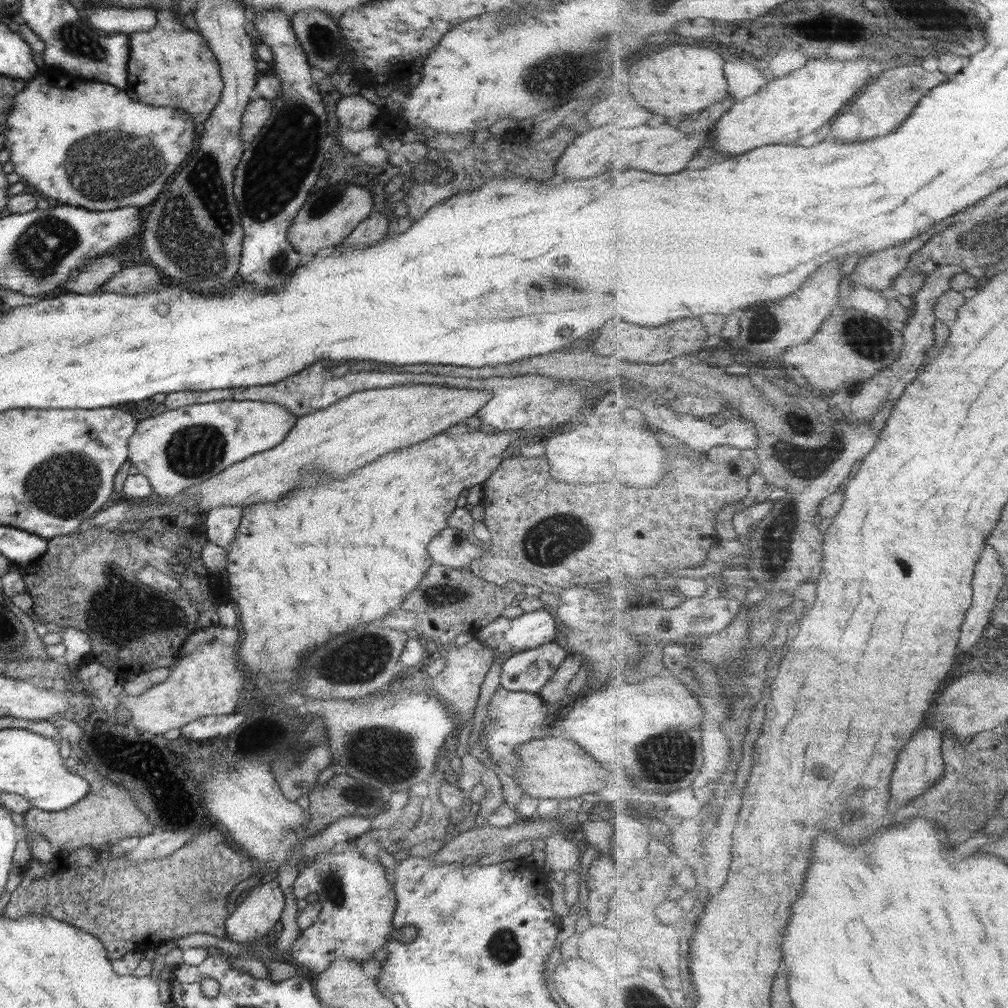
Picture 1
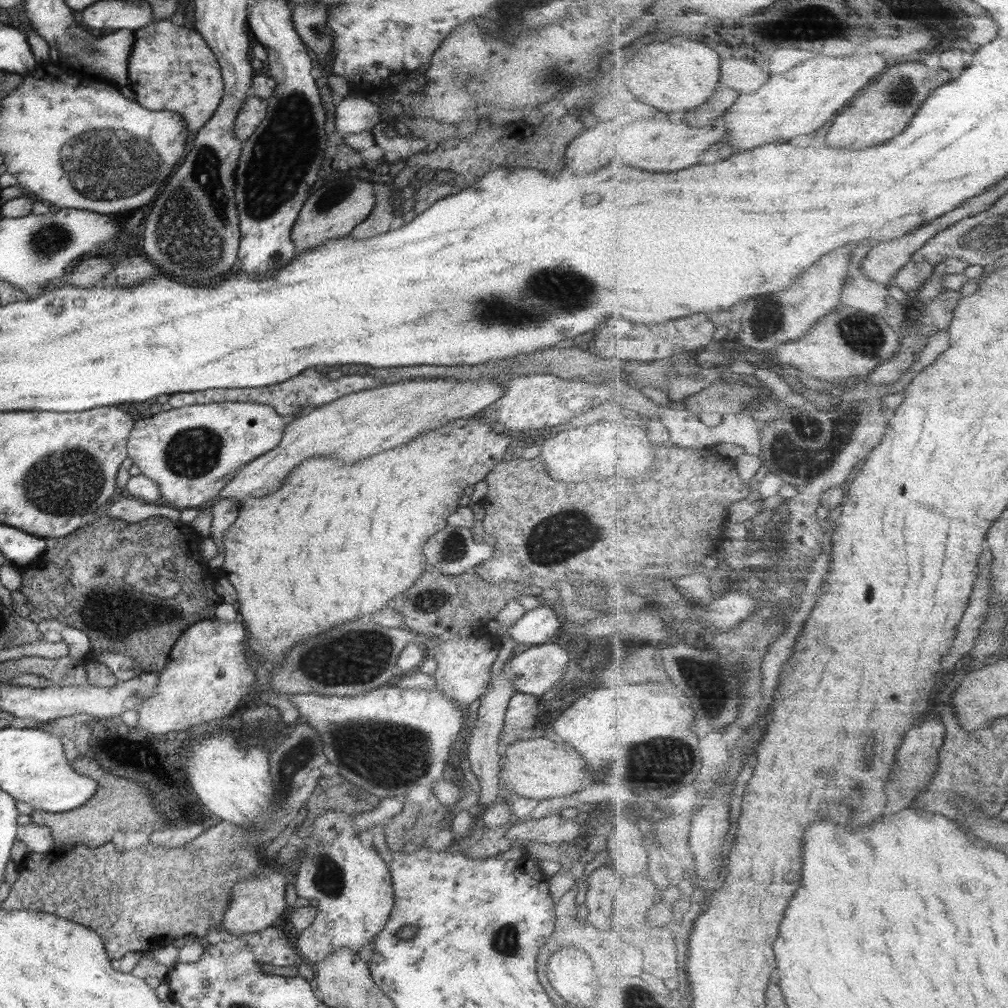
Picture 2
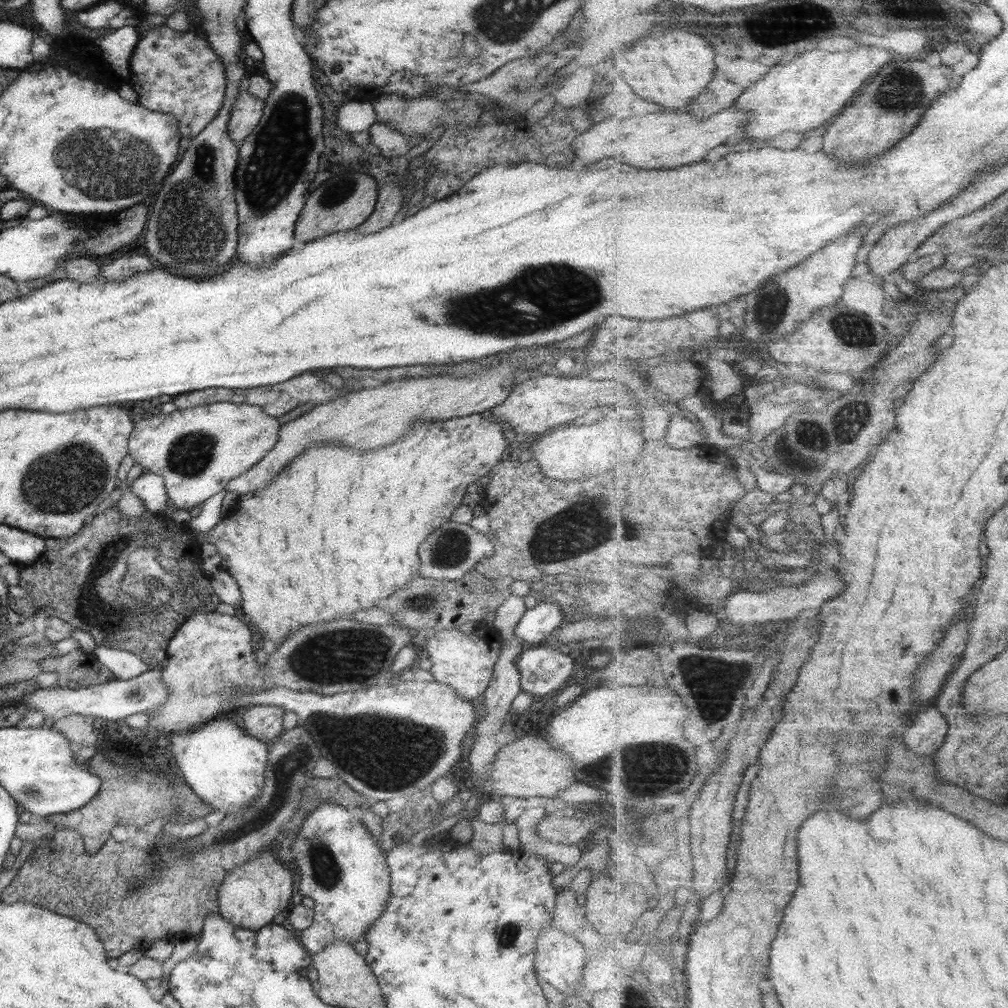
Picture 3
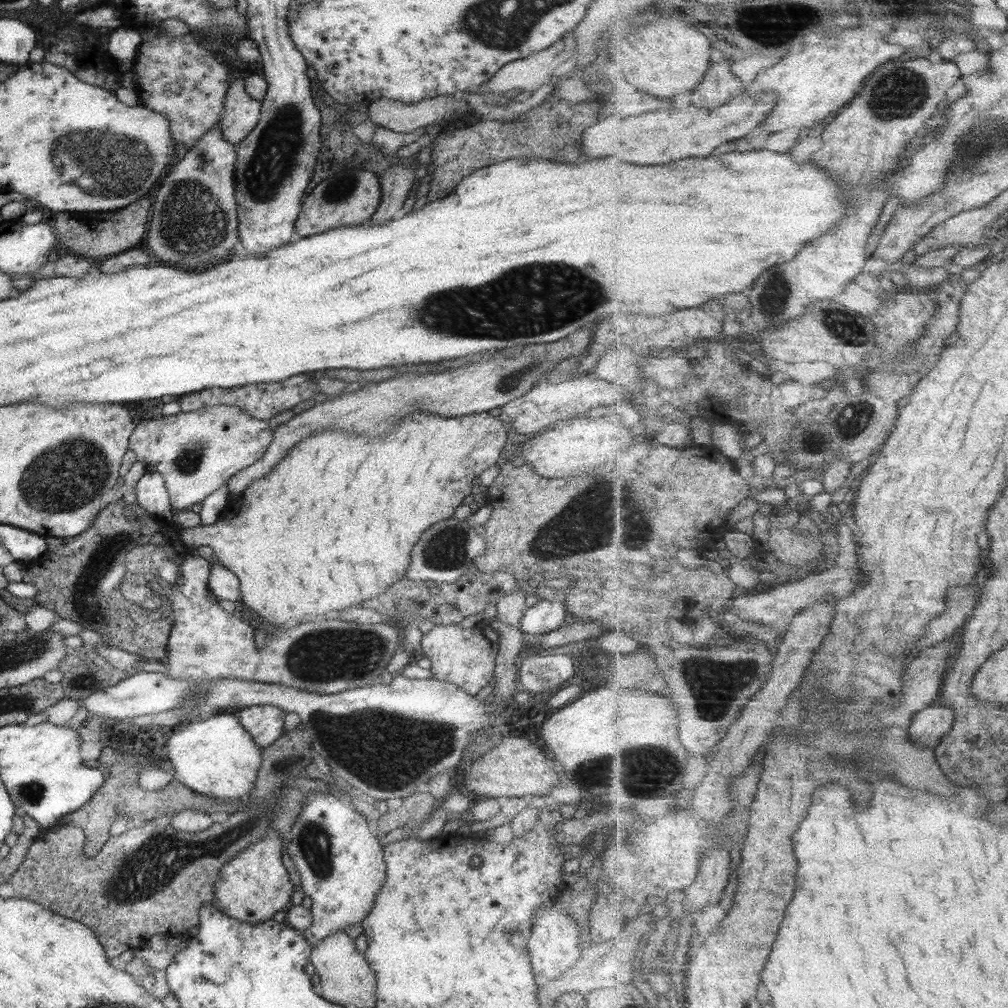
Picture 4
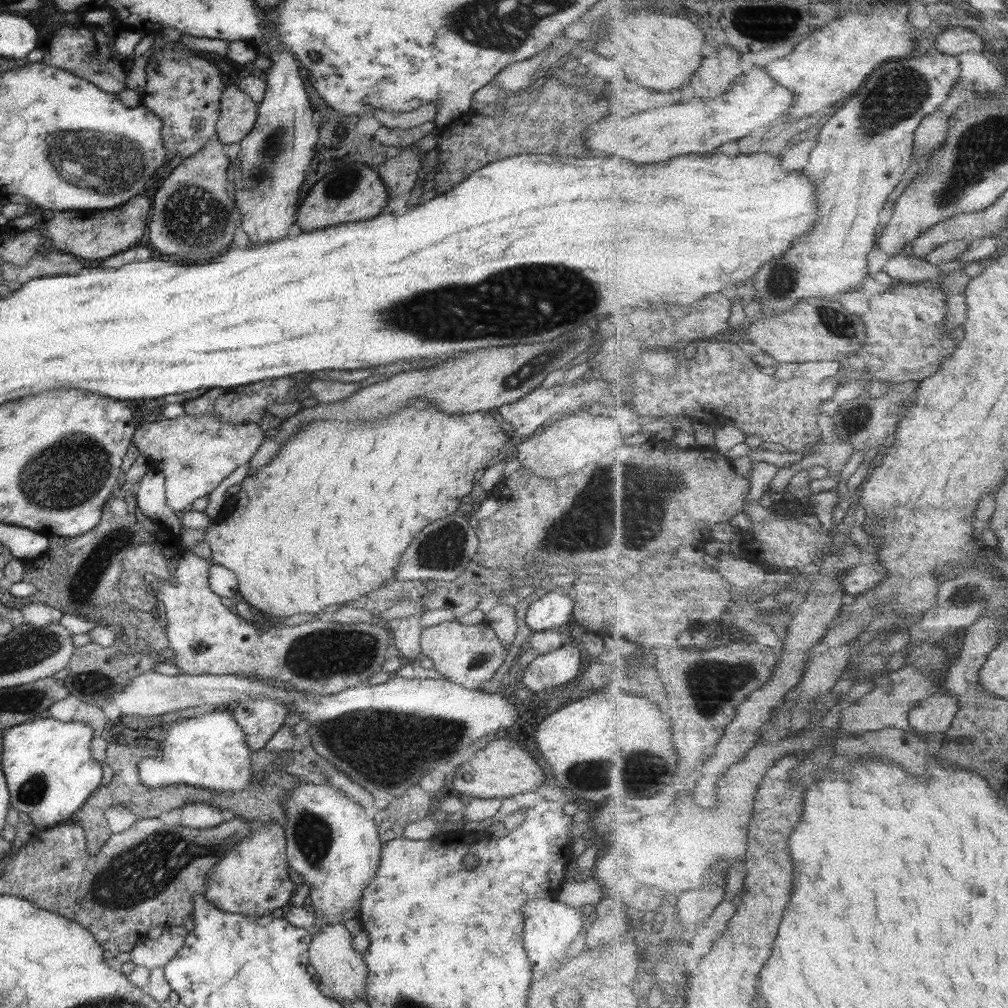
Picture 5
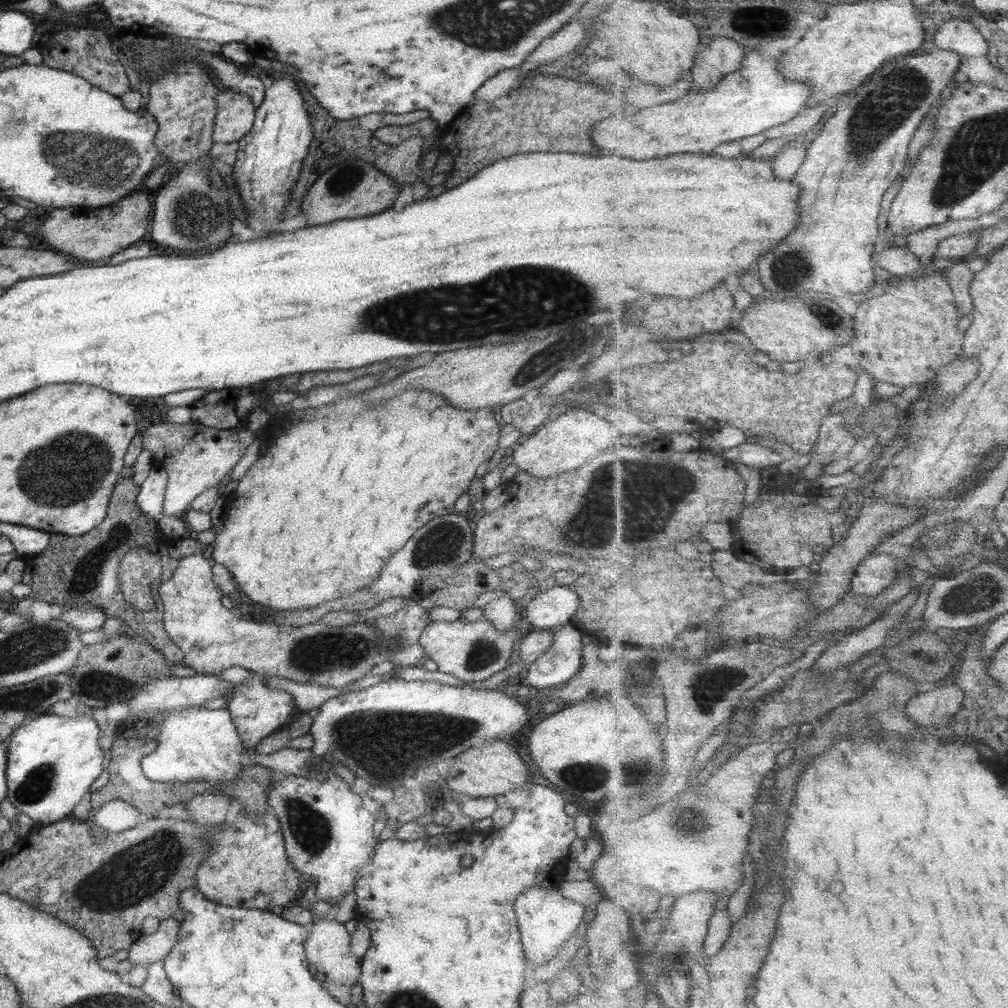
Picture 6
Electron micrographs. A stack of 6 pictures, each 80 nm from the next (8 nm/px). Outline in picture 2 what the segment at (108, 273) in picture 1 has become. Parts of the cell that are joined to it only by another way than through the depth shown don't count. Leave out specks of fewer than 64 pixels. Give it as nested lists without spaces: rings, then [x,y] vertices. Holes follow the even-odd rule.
[[[99,254],[88,255],[75,266],[71,266],[63,278],[51,280],[47,284],[47,288],[61,288],[63,284],[71,284],[71,286],[79,286],[79,288],[89,288],[97,280],[105,277],[105,274],[109,273],[111,269],[112,265]]]

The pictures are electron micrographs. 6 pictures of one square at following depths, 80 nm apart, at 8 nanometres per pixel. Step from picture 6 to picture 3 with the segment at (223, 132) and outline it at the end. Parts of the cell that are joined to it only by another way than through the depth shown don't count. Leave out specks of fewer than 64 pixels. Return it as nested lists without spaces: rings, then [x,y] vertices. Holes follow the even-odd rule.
[[[245,89],[239,91],[227,123],[227,136],[239,147],[245,137],[253,133],[261,118],[264,99],[251,96]]]

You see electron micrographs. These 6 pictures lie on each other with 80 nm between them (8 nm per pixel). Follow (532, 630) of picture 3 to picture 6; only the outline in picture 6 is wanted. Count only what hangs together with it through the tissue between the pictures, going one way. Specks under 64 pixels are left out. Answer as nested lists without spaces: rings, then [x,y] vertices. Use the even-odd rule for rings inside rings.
[[[556,584],[551,588],[540,587],[525,607],[523,622],[528,629],[559,628],[576,613],[579,597],[569,587]]]

